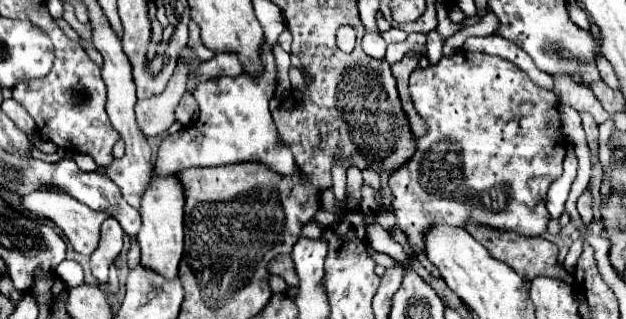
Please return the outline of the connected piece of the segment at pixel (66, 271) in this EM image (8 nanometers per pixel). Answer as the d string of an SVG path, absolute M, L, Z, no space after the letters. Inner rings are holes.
M65 259L65 261L57 267L55 275L57 275L69 289L83 283L83 267L81 267L77 261Z

